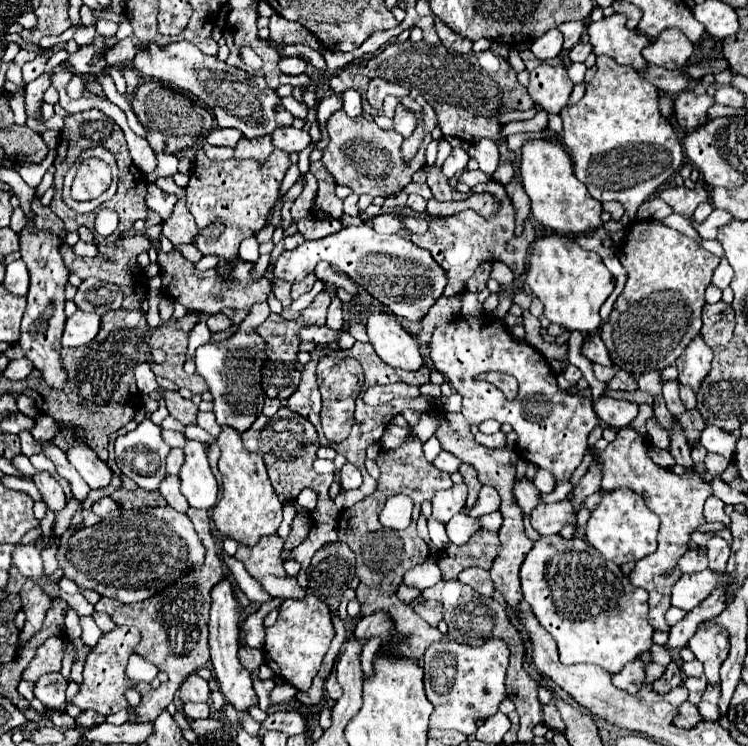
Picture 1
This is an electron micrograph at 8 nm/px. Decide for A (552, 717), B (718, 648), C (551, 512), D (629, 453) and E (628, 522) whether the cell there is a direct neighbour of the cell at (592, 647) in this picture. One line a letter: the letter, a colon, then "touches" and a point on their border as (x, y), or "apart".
A: apart
B: apart
C: touches (549, 535)
D: touches (648, 600)
E: touches (601, 553)

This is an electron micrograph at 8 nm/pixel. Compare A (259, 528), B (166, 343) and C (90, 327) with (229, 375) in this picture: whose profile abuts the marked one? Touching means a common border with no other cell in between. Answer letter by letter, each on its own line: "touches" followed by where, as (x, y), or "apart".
A: touches (232, 428)
B: touches (204, 379)
C: apart

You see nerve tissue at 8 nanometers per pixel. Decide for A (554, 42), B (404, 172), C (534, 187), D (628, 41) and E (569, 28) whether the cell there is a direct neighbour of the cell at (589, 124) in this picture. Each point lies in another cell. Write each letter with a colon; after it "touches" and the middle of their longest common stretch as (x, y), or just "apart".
A: apart
B: apart
C: touches (575, 175)
D: touches (619, 63)
E: apart

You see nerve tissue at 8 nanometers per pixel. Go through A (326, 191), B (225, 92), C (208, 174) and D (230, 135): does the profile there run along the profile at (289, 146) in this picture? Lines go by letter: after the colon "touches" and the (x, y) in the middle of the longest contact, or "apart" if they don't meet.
A: apart
B: touches (279, 127)
C: touches (282, 150)
D: apart

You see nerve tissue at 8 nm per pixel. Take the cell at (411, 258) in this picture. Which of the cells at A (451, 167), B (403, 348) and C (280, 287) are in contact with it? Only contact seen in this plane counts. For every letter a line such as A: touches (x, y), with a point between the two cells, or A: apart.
A: apart
B: touches (396, 316)
C: touches (283, 279)

